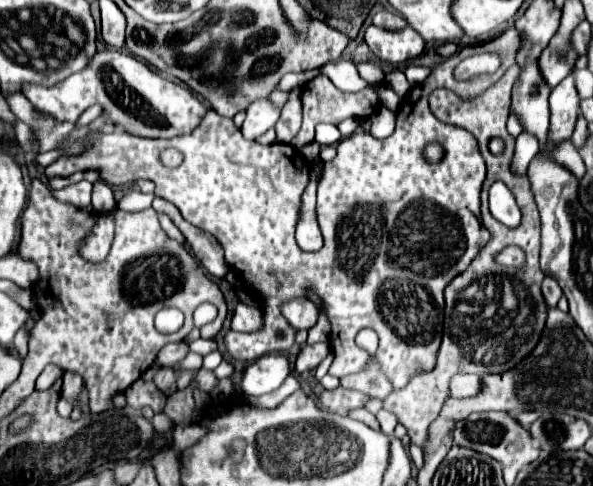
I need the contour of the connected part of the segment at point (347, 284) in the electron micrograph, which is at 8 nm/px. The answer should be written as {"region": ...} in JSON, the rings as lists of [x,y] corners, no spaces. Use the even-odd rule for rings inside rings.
{"region":[[[508,28],[498,38],[488,40],[478,46],[464,46],[460,52],[440,62],[430,76],[414,86],[408,96],[402,100],[406,104],[398,110],[396,130],[390,138],[378,140],[366,134],[364,130],[354,132],[338,144],[338,154],[332,162],[324,164],[324,174],[318,184],[318,202],[316,202],[316,222],[324,236],[324,246],[318,252],[304,252],[294,240],[294,230],[300,216],[302,206],[302,190],[308,184],[310,164],[290,144],[270,144],[262,146],[256,140],[242,138],[240,128],[232,118],[222,118],[214,110],[210,110],[202,124],[186,136],[176,136],[170,140],[152,140],[138,138],[122,132],[112,134],[96,134],[92,144],[78,156],[60,156],[46,168],[50,176],[70,176],[78,170],[96,170],[100,180],[110,186],[126,186],[140,178],[152,180],[156,184],[154,194],[172,202],[182,216],[210,232],[218,238],[224,248],[224,256],[232,270],[240,272],[246,288],[260,294],[264,306],[264,328],[254,334],[226,334],[226,348],[232,358],[240,362],[254,362],[256,358],[270,352],[286,352],[294,344],[296,330],[284,320],[280,314],[280,304],[290,298],[304,298],[306,290],[312,288],[326,306],[328,318],[332,322],[330,346],[334,352],[332,376],[346,376],[362,370],[368,362],[368,352],[364,352],[356,342],[356,334],[364,328],[372,328],[378,334],[378,352],[376,358],[390,378],[394,388],[404,388],[410,378],[420,372],[434,370],[438,346],[442,342],[442,322],[444,322],[444,288],[452,278],[462,274],[476,254],[486,244],[486,228],[480,224],[480,188],[486,178],[486,162],[478,150],[478,140],[464,128],[446,124],[438,120],[430,106],[428,96],[436,88],[454,90],[460,98],[474,98],[490,88],[502,74],[516,64],[518,54],[518,30]],[[480,52],[506,52],[502,66],[494,74],[478,74],[470,80],[456,82],[452,72],[464,58]],[[428,142],[438,142],[444,148],[444,158],[438,164],[430,164],[424,160],[424,146]],[[174,146],[184,152],[184,164],[180,168],[166,168],[160,162],[160,150]]]}

